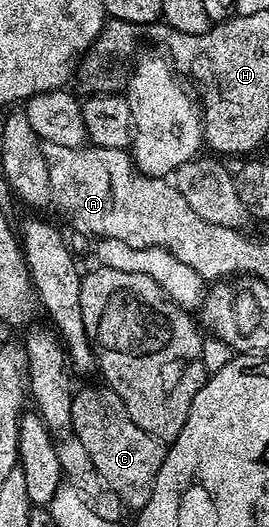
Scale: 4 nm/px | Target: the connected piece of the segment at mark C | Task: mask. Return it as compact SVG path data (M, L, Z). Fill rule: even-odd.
M99 385L82 389L79 387L73 393L71 402L72 432L79 442L85 445L86 452L89 453L90 460L94 463L94 468L101 473L111 490L118 493L125 507L130 510L132 508L139 510L149 502L150 496L153 495L154 480L157 479L157 474L164 463L167 449L159 439L150 436L138 424L134 424L133 418L126 410L126 404L116 392L105 385Z

